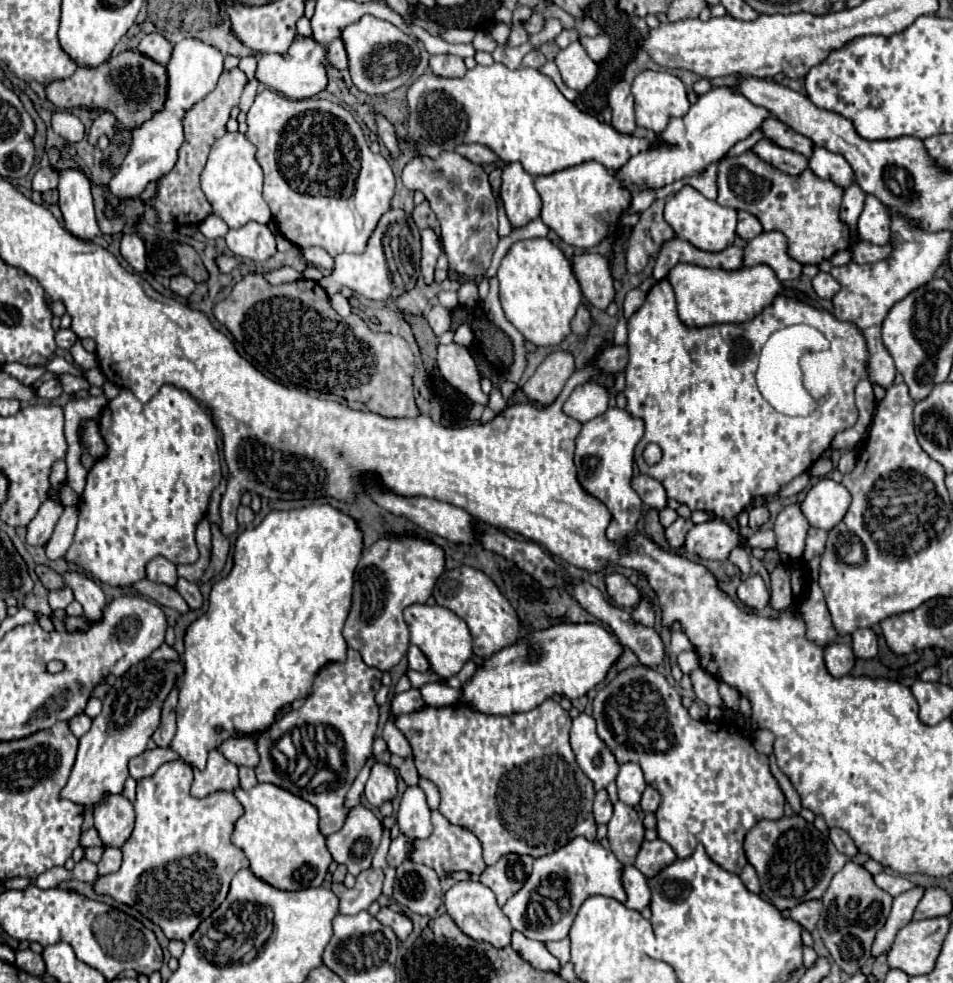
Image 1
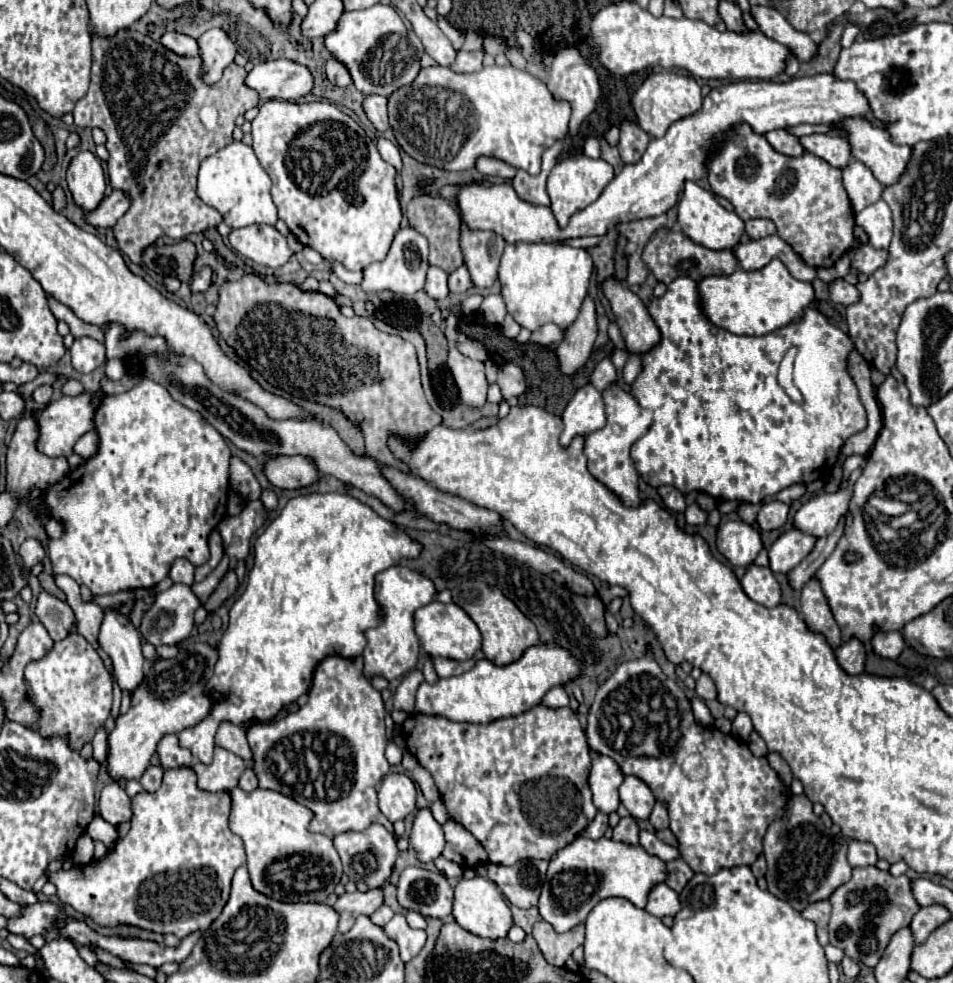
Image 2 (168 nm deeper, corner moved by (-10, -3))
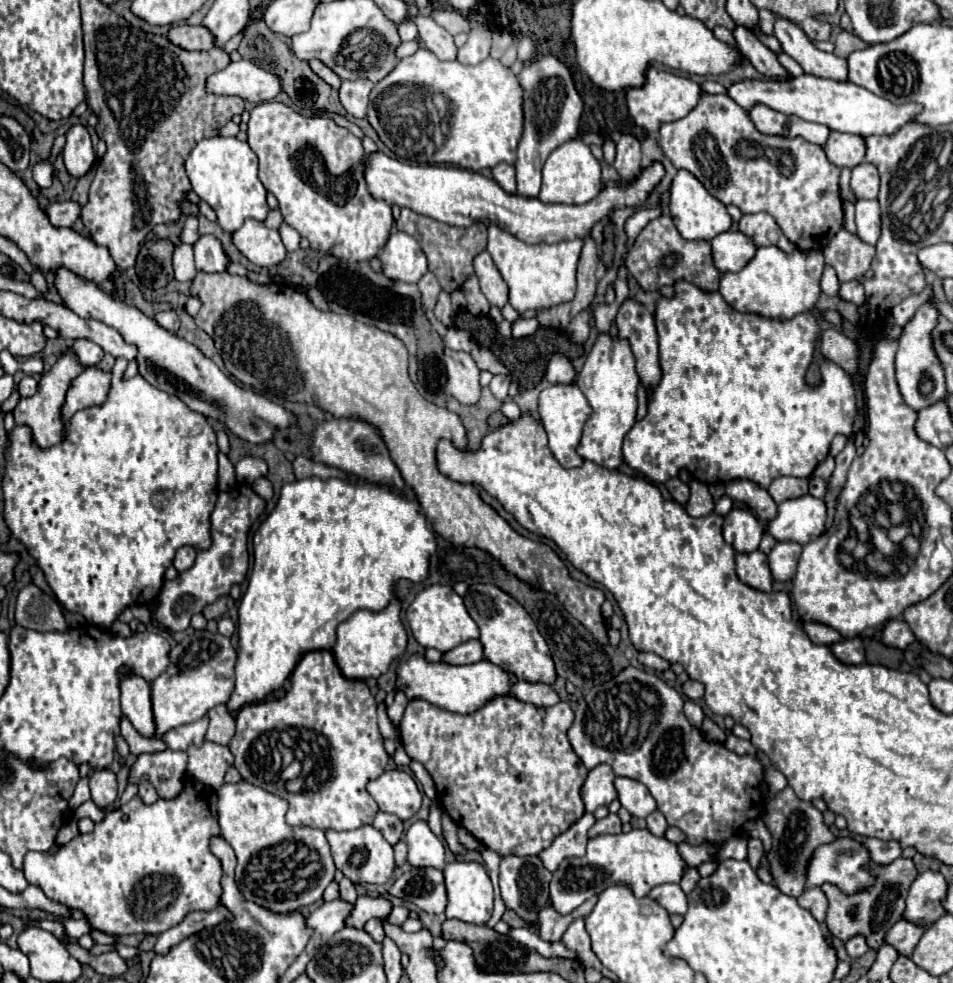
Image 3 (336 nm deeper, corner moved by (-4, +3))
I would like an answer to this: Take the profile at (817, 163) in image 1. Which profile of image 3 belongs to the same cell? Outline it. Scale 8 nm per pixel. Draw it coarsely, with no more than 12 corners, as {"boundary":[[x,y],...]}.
{"boundary":[[864,162],[852,168],[856,198],[876,198],[880,176]]}

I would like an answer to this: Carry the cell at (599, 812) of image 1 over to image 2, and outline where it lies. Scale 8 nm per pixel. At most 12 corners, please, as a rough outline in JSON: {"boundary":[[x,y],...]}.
{"boundary":[[598,812],[580,836],[598,840],[608,828],[608,814]]}

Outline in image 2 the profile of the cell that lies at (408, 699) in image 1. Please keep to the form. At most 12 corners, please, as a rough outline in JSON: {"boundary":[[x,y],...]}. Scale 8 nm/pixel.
{"boundary":[[562,646],[422,682],[414,712],[486,724],[578,678]]}

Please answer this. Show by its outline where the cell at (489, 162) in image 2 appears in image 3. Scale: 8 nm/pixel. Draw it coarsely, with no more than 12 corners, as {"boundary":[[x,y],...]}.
{"boundary":[[512,164],[492,168],[494,180],[516,194],[516,170]]}

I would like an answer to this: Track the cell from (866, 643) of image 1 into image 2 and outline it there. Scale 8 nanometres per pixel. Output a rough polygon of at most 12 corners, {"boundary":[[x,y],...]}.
{"boundary":[[876,630],[872,638],[874,654],[898,658],[904,650],[902,632]]}

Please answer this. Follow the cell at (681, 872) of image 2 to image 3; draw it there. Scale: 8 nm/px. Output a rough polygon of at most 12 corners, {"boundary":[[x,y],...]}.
{"boundary":[[688,868],[680,888],[688,894],[700,880],[696,868]]}

